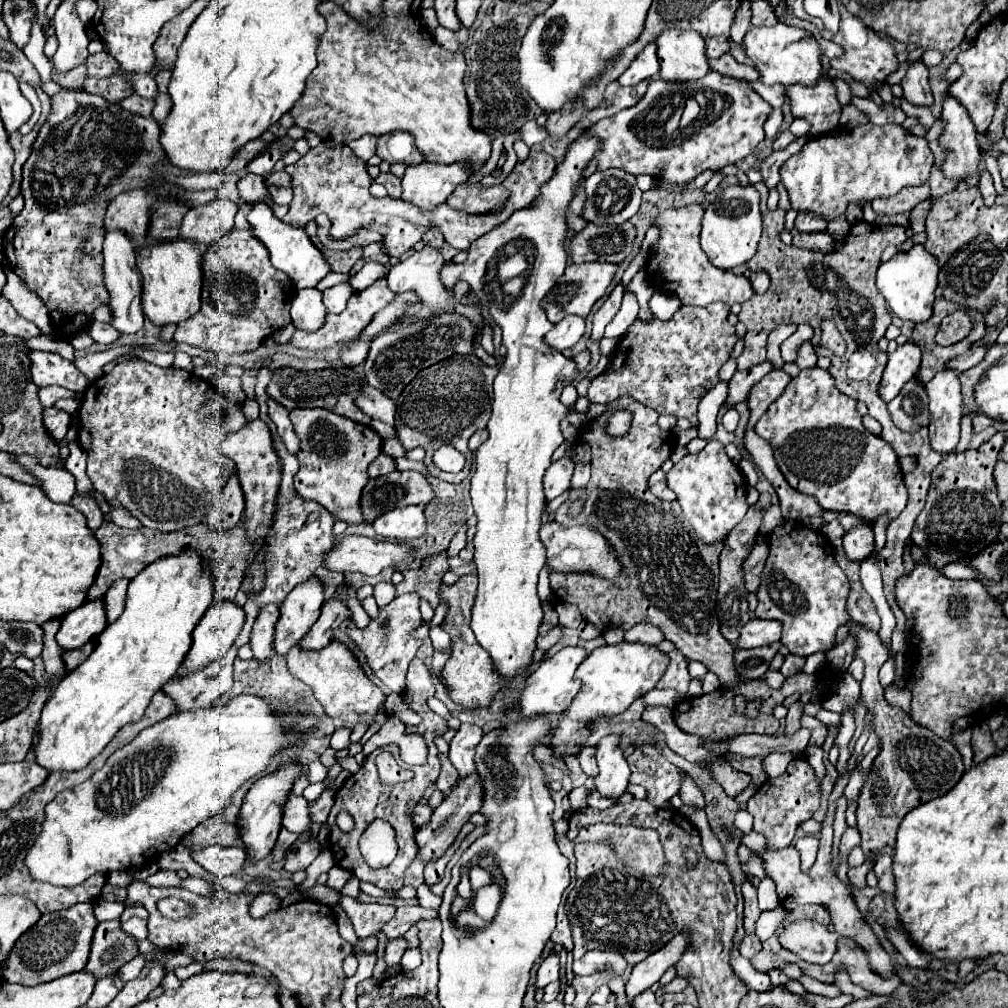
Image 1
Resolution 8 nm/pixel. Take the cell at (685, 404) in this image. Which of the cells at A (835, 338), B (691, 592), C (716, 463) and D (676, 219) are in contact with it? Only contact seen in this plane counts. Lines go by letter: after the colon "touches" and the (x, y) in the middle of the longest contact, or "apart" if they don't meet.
A: apart
B: touches (637, 401)
C: apart
D: touches (706, 305)

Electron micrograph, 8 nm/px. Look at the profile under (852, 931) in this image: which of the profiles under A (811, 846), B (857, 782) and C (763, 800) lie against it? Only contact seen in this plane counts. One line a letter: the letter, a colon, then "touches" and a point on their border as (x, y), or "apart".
A: touches (815, 857)
B: touches (849, 779)
C: touches (767, 840)

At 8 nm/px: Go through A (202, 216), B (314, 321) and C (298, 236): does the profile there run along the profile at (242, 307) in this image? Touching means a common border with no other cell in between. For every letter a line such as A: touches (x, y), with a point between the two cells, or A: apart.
A: touches (227, 231)
B: touches (290, 306)
C: touches (267, 250)

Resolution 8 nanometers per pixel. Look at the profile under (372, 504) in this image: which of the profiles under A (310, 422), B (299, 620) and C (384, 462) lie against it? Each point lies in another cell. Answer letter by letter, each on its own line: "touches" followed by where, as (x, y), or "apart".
A: touches (360, 500)
B: apart
C: touches (383, 475)

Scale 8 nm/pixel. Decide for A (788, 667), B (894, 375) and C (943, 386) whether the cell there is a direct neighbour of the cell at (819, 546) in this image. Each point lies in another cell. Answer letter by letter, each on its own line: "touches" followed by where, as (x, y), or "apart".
A: touches (798, 655)
B: apart
C: apart

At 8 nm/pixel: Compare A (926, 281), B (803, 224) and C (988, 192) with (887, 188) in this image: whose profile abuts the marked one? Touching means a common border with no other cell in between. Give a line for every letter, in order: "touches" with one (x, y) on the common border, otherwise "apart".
A: apart
B: touches (815, 212)
C: apart

